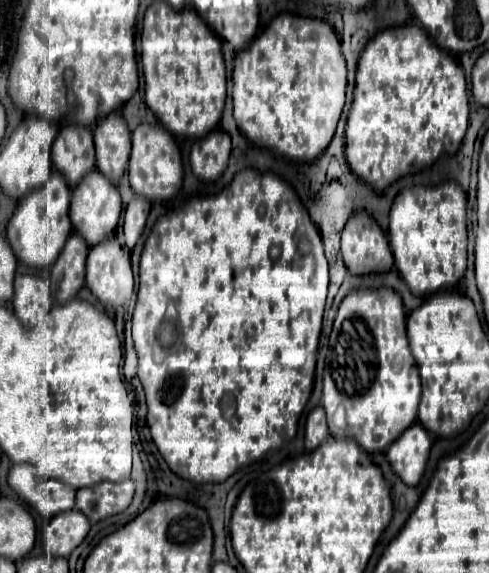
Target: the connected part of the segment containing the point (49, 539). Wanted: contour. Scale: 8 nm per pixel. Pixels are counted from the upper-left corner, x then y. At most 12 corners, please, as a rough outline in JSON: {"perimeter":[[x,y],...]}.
{"perimeter":[[83,513],[55,515],[43,529],[43,549],[69,557],[89,533]]}

